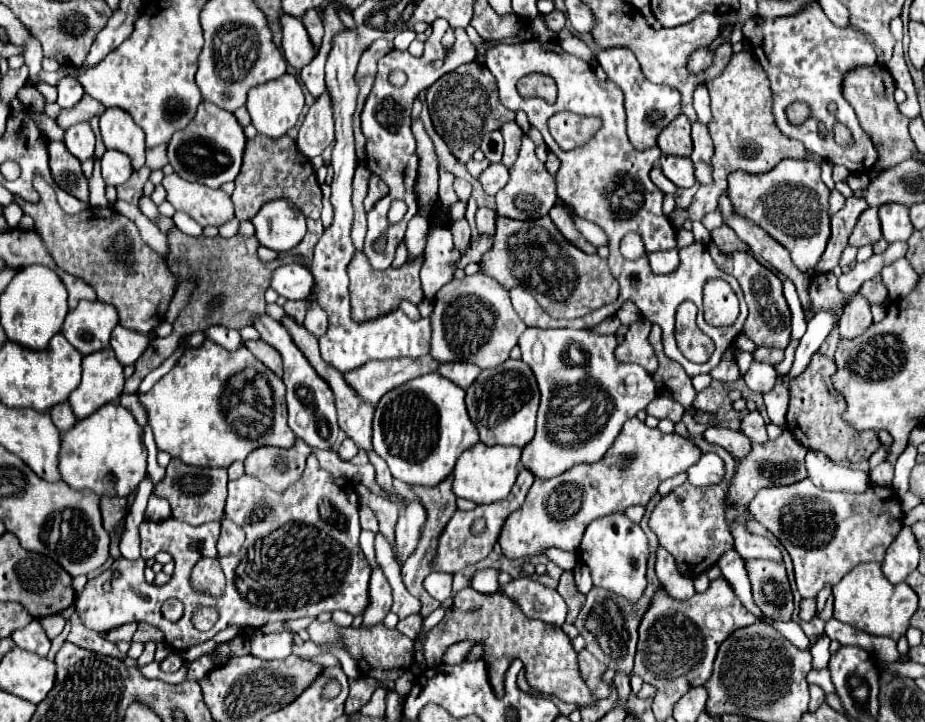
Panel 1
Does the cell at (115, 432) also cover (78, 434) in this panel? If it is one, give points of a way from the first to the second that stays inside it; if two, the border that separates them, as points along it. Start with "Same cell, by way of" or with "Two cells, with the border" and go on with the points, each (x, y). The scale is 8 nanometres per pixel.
Same cell, by way of (115, 433)

